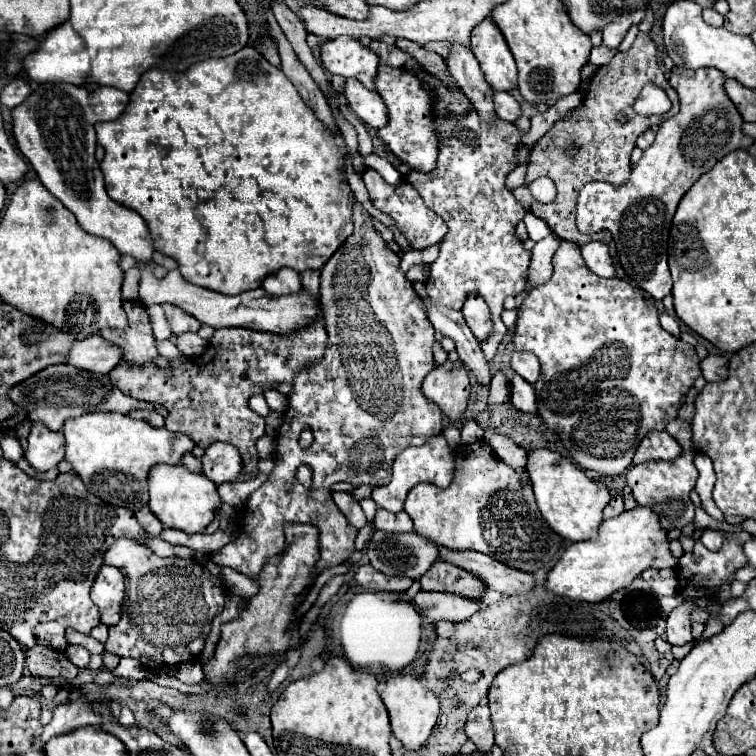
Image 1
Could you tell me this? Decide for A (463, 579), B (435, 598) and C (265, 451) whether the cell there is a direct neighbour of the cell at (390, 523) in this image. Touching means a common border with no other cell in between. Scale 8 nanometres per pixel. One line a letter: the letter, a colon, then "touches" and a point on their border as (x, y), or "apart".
A: apart
B: apart
C: apart

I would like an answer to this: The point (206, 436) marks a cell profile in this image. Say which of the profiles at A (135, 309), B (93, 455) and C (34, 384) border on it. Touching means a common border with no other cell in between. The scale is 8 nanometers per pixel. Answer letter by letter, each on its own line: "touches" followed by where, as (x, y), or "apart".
A: touches (137, 363)
B: touches (182, 433)
C: touches (128, 394)

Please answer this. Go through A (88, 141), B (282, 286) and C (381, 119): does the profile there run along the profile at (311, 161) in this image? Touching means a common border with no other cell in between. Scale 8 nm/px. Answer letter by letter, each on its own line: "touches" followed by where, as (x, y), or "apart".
A: touches (126, 206)
B: touches (278, 270)
C: apart

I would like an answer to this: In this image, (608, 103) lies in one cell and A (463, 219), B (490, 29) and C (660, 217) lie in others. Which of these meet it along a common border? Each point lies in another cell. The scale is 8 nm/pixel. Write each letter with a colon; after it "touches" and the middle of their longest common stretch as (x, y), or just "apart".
A: touches (557, 121)
B: apart
C: touches (577, 199)

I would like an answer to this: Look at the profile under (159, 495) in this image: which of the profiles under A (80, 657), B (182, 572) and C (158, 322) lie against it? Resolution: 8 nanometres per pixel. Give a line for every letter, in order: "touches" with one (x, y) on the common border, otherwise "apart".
A: apart
B: apart
C: apart

